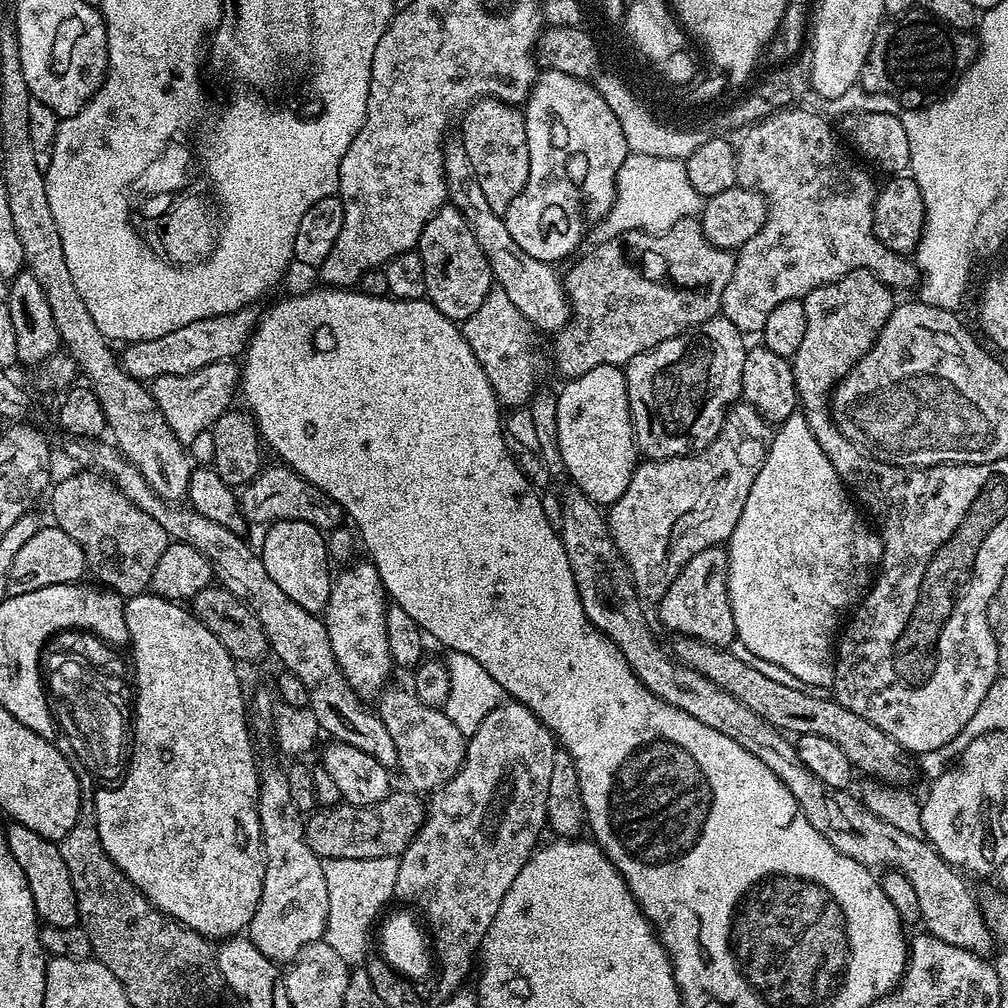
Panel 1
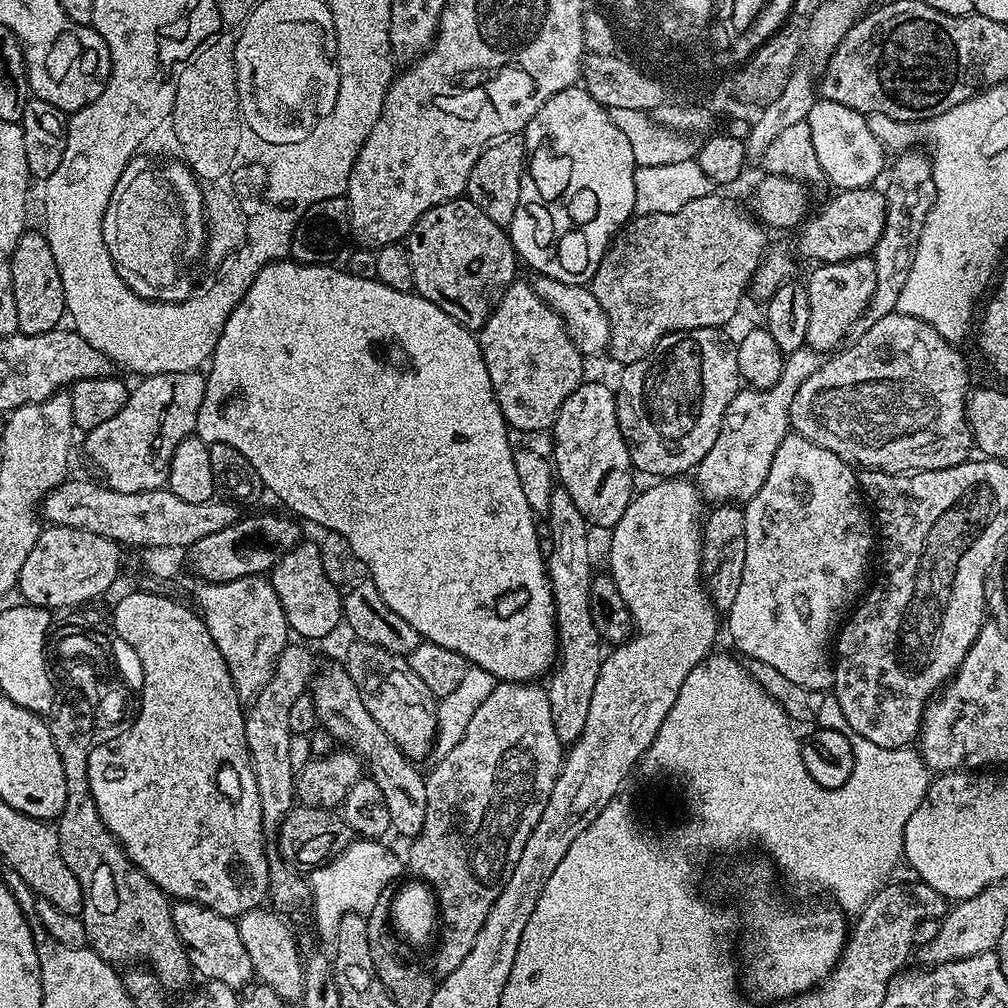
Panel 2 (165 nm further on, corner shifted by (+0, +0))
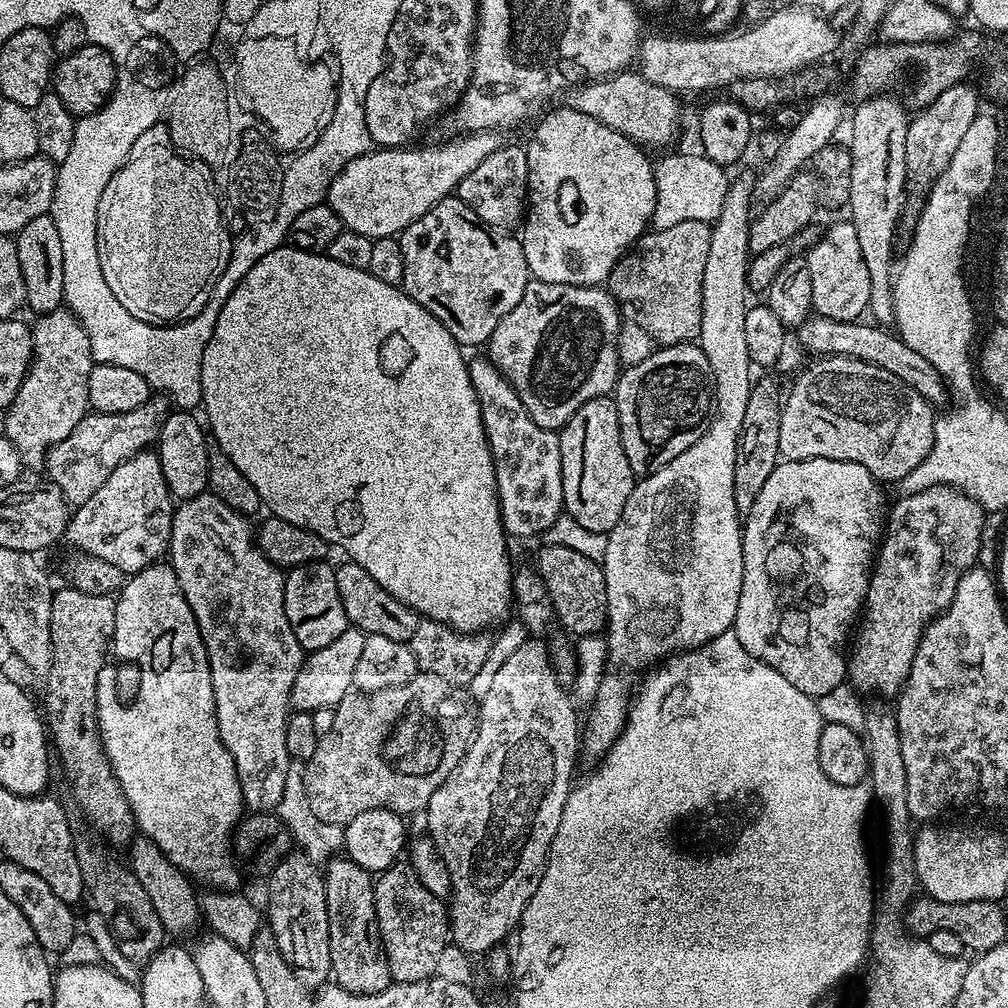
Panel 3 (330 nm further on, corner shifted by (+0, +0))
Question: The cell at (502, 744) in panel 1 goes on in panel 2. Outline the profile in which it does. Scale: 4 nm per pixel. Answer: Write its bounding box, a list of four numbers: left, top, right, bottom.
[406,682,566,977]

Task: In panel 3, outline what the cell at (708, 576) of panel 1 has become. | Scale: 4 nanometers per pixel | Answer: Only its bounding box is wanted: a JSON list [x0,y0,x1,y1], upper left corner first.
[734,374,782,514]

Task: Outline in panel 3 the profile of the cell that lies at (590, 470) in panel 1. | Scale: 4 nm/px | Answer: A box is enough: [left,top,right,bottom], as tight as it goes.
[559,395,637,534]

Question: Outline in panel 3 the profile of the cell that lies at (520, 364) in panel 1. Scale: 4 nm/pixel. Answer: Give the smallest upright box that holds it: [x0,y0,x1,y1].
[486,278,622,430]

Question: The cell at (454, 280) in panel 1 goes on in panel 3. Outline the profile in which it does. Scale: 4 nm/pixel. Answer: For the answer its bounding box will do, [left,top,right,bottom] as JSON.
[398,195,530,346]

